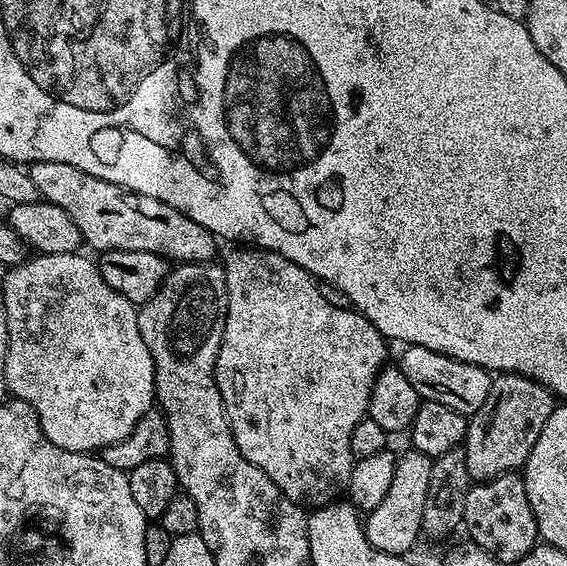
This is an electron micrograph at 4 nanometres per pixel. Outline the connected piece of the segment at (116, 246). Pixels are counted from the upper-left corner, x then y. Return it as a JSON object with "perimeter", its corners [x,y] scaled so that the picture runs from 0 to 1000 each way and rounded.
{"perimeter":[[[65,283],[53,292],[51,302],[71,348],[88,360],[108,364],[108,371],[136,392],[146,431],[168,438],[169,447],[256,442],[263,449],[293,452],[302,463],[333,466],[362,466],[381,458],[383,419],[377,413],[340,392],[340,385],[319,378],[319,371],[277,350],[263,350],[263,343],[185,322],[164,307],[150,307],[150,300],[136,300],[136,293],[122,293],[122,286]]]}

